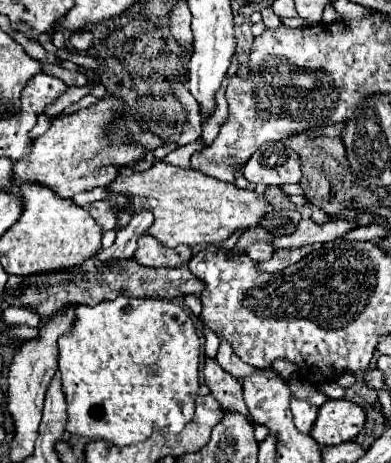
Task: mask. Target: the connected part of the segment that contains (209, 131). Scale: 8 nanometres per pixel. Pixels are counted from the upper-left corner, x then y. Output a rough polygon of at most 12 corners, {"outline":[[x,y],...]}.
{"outline":[[233,59],[229,73],[215,97],[215,113],[203,122],[201,139],[211,145],[228,117],[225,89],[229,77],[237,73]]}

